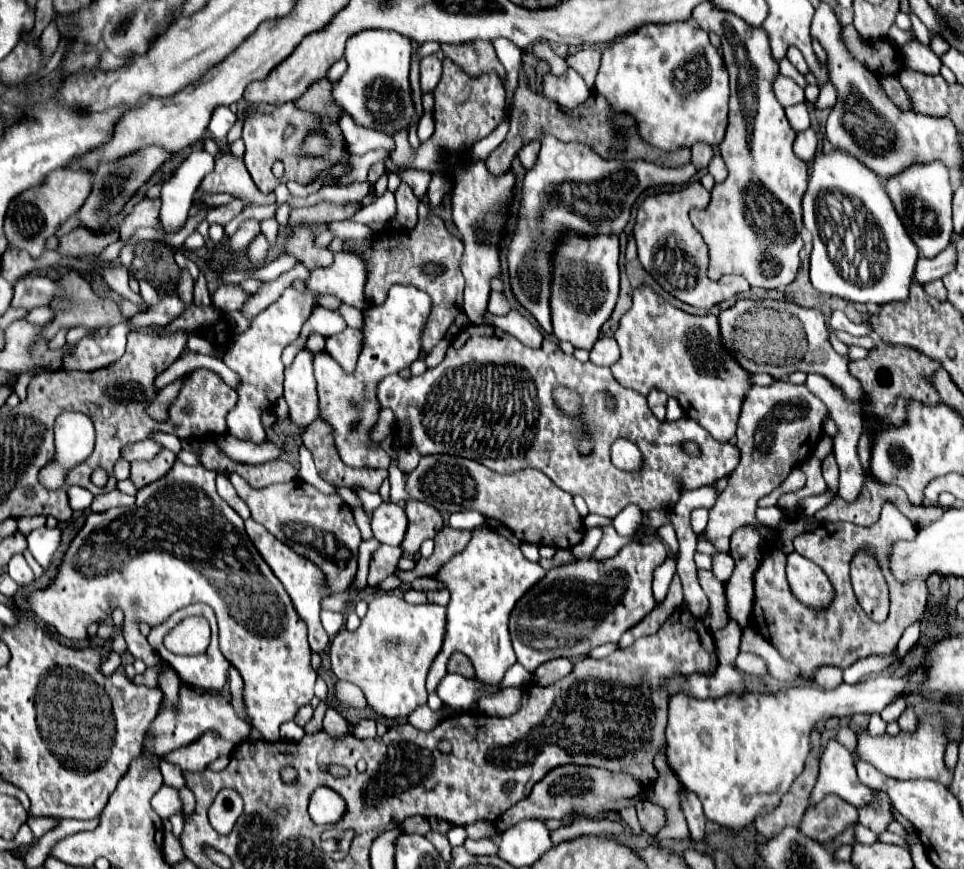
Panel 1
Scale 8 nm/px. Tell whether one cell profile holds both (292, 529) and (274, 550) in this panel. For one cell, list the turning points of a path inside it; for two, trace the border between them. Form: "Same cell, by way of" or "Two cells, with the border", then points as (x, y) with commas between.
Two cells, with the border (251, 518), (256, 523), (263, 525), (274, 537), (278, 538), (278, 541), (289, 545), (293, 550), (299, 552), (301, 556), (307, 557), (315, 564)

